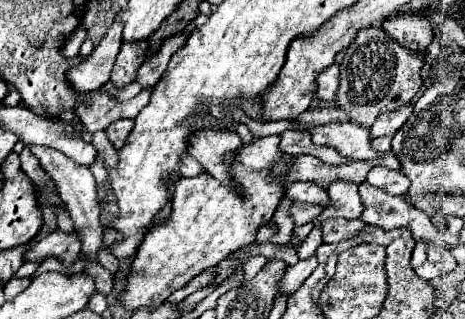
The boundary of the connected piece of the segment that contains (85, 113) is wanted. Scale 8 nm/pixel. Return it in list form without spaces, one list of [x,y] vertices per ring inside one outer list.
[[[102,88],[90,92],[90,96],[76,106],[78,118],[84,122],[90,134],[96,130],[104,130],[110,122],[118,118],[136,118],[138,112],[150,102],[152,88],[144,88],[138,96],[126,102],[118,102],[114,96],[102,92]]]

